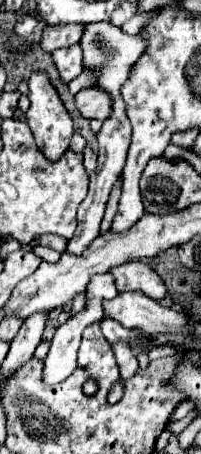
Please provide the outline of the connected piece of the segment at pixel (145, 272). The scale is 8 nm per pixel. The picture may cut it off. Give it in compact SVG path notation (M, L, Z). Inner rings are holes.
M132 261L132 263L124 263L114 267L114 271L110 271L116 283L118 291L142 291L144 295L148 295L150 299L164 299L166 297L166 285L164 281L158 277L158 273L142 263L142 261Z

